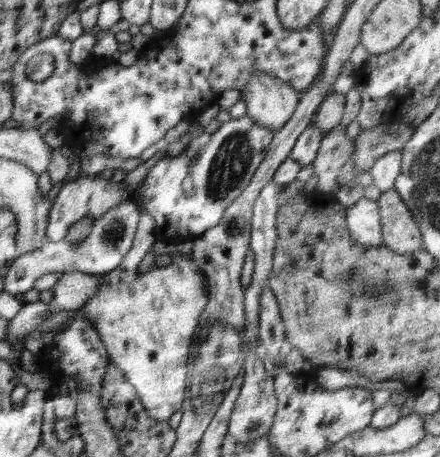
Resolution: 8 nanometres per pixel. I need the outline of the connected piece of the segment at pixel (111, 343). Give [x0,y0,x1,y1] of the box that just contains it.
[79,213,210,420]

